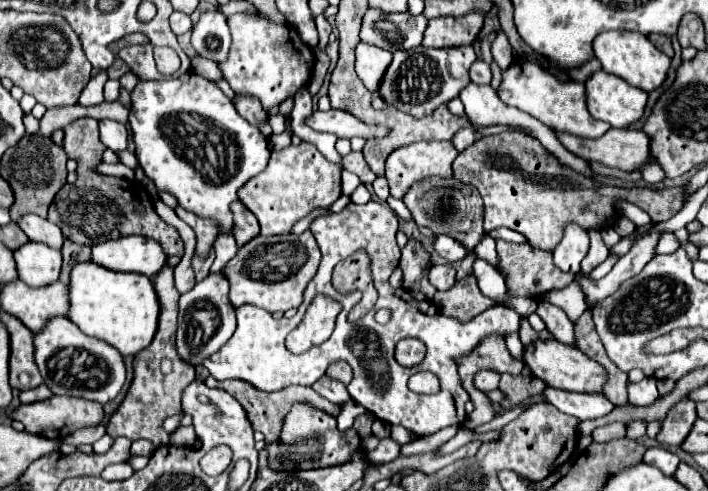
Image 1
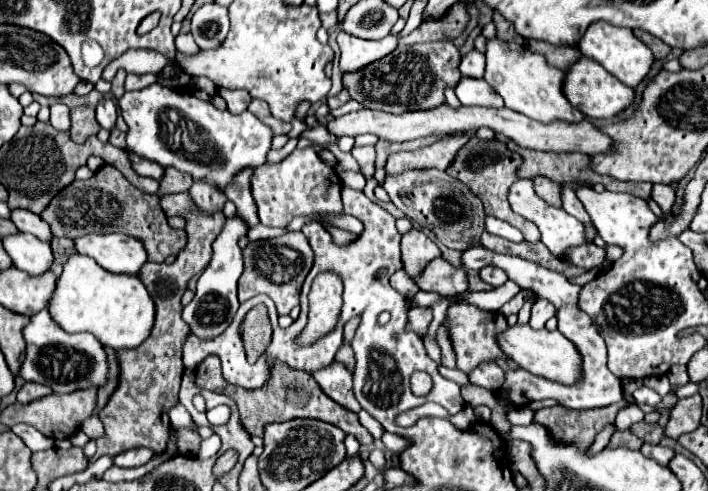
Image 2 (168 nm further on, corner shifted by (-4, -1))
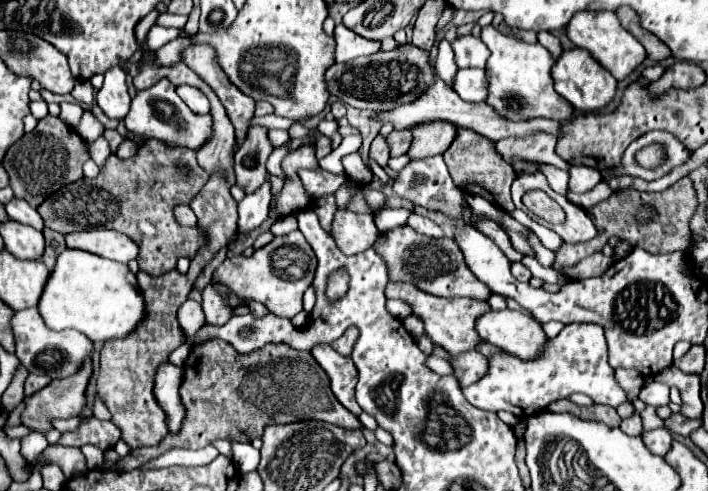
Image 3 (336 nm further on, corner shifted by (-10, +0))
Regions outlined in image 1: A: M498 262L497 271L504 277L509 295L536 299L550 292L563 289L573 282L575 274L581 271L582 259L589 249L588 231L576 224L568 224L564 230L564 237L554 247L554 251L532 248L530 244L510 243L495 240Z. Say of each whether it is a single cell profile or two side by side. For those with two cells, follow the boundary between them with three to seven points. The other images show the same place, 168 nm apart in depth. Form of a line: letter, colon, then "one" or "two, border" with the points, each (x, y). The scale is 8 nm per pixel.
A: two, border (553, 251), (553, 262), (563, 271), (574, 274)

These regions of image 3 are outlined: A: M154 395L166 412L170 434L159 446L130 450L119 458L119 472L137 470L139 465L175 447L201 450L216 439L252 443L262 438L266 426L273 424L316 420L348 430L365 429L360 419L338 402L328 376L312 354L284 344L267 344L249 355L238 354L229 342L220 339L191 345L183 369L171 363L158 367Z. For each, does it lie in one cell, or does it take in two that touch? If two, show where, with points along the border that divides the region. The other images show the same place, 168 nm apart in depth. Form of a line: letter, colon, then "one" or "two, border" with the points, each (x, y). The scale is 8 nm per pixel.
A: two, border (183, 369), (178, 393), (184, 408), (184, 416), (178, 430), (170, 434)

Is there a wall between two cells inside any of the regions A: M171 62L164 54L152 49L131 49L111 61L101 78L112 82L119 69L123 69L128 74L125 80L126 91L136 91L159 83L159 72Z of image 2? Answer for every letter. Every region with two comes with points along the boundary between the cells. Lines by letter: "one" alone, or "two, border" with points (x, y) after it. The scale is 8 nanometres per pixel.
A: two, border (128, 74), (148, 72), (158, 74)

